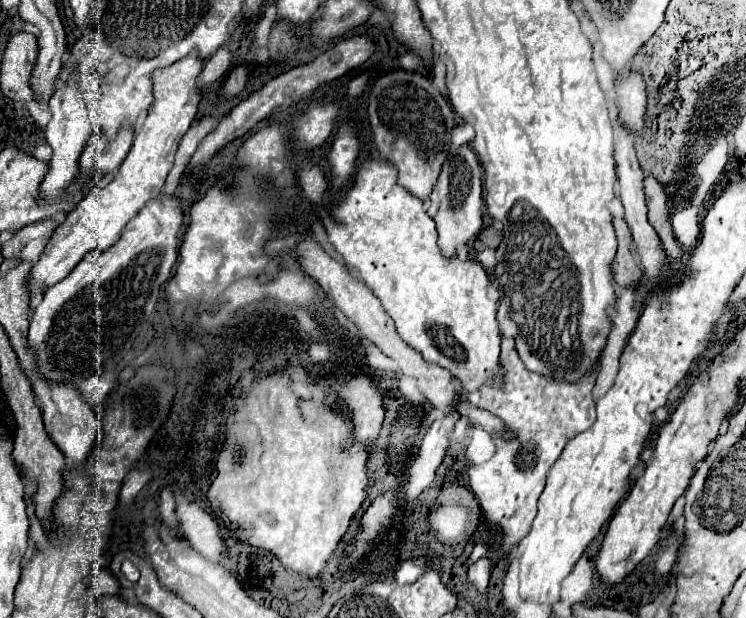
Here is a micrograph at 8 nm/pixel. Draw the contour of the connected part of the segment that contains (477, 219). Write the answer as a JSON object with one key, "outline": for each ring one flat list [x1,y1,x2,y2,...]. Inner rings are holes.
{"outline":[[468,146,452,148,450,154,446,156,442,168,446,168,446,172,450,168,454,182,442,182,442,172,440,172,438,182,430,194,428,214,436,222,440,250,444,252,444,256,452,256,452,254,456,254,458,244,470,242,472,238,476,238,478,230,482,228,482,206,484,206,484,202,482,202,482,178,484,178,484,170,478,162,478,156]]}

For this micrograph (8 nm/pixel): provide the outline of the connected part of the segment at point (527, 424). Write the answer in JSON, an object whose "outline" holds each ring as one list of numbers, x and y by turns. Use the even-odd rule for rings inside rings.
{"outline":[[502,336,500,364,504,386,494,386,492,378,484,382,480,388,478,408,498,416,504,428,512,430,516,438,512,442,504,442,500,434,492,434,496,454,488,462,468,468,468,480,472,482,470,488,480,502,486,522,502,532,502,550,512,552,514,544,528,534,528,528,536,516,536,502,546,484,546,474,562,454,568,438,588,430,596,418,592,388,600,372,600,362,596,362,592,370,576,382,554,380,552,376,548,378,526,370,516,352,514,340]]}

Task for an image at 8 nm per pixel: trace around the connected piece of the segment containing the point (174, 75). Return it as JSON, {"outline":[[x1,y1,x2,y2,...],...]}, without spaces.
{"outline":[[190,52,176,64,154,72,154,102,146,118,138,126,132,150,120,166,120,172,112,182,104,186,94,186,86,194,86,198,66,216,66,220,60,224,60,230,56,230,56,234,46,244,42,258,32,268,28,288,34,280,44,282,46,286,56,284,66,278,88,252,108,250,110,246,114,246,128,220,138,214,140,206,144,206,148,198,154,198,154,194,160,194,168,172,172,170,178,144,198,112,202,88,198,86,196,78,204,70,204,66,206,58,200,58,196,52]]}

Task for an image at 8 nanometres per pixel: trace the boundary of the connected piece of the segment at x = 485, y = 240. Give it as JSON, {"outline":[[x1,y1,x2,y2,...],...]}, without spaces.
{"outline":[[484,230,484,232,480,232,480,236,476,238,476,242,474,242,474,248,478,250,478,252,482,252,484,248,488,248,490,244,496,248,498,244,500,244,500,240,502,240,502,234,496,234,494,230]]}

